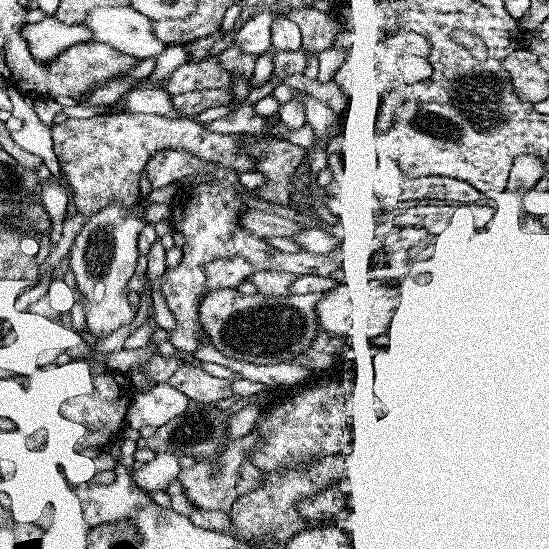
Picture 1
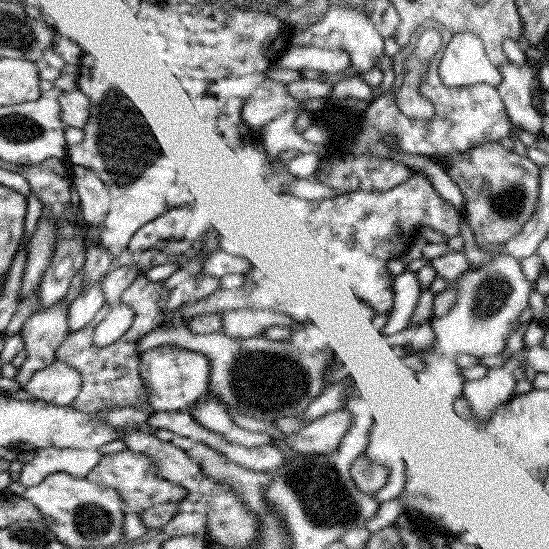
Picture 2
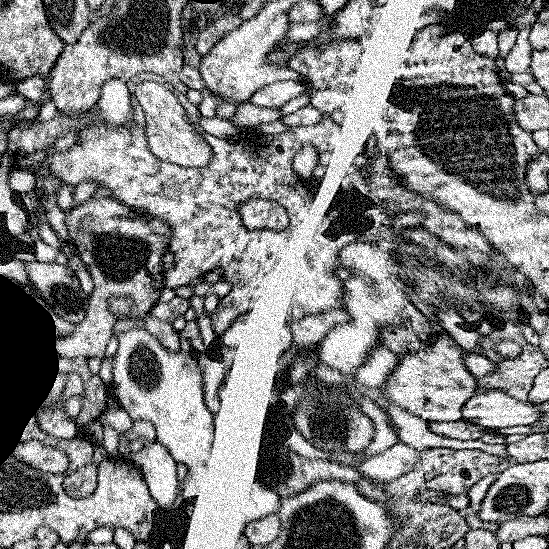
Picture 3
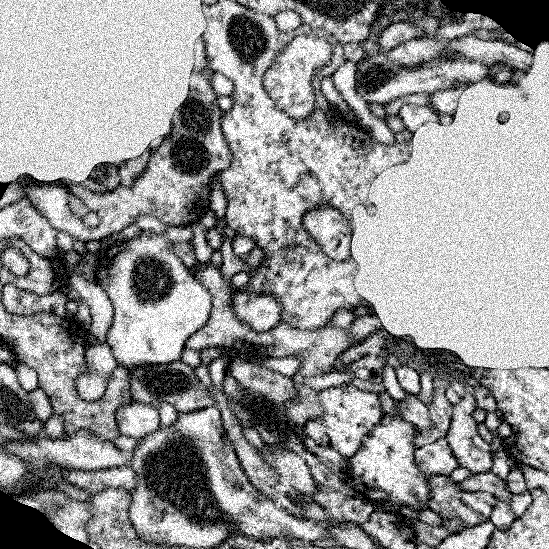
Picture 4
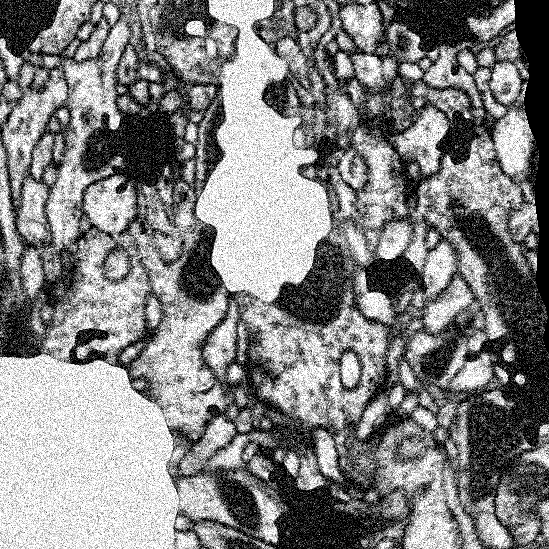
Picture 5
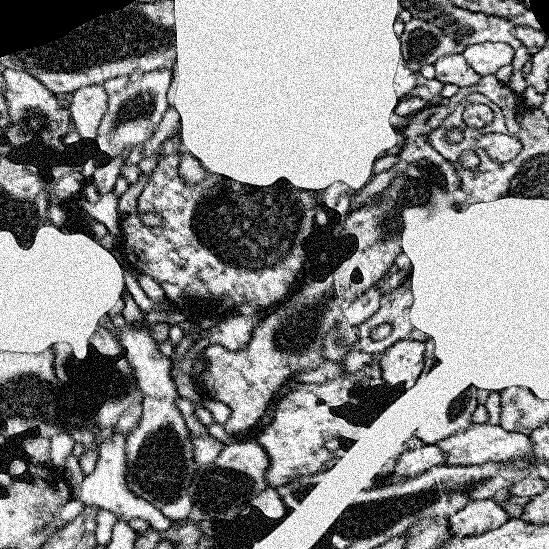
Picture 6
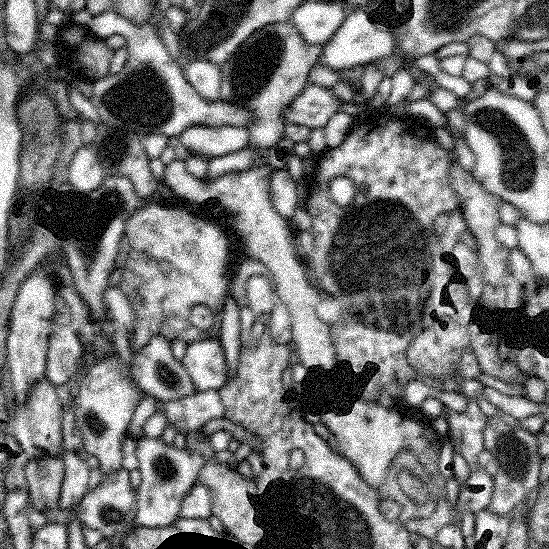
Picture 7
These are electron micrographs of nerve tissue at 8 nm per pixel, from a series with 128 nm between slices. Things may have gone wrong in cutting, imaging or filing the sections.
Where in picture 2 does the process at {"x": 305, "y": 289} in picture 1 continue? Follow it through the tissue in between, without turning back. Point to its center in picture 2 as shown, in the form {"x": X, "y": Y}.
{"x": 211, "y": 323}

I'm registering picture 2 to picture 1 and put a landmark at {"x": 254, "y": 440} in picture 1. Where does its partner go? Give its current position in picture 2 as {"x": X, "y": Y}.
{"x": 282, "y": 504}

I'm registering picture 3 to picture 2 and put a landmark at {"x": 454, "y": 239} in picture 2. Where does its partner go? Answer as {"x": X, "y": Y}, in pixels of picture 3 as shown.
{"x": 174, "y": 282}

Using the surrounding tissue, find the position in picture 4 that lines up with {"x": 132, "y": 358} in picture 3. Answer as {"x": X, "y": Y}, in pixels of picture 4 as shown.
{"x": 138, "y": 245}

